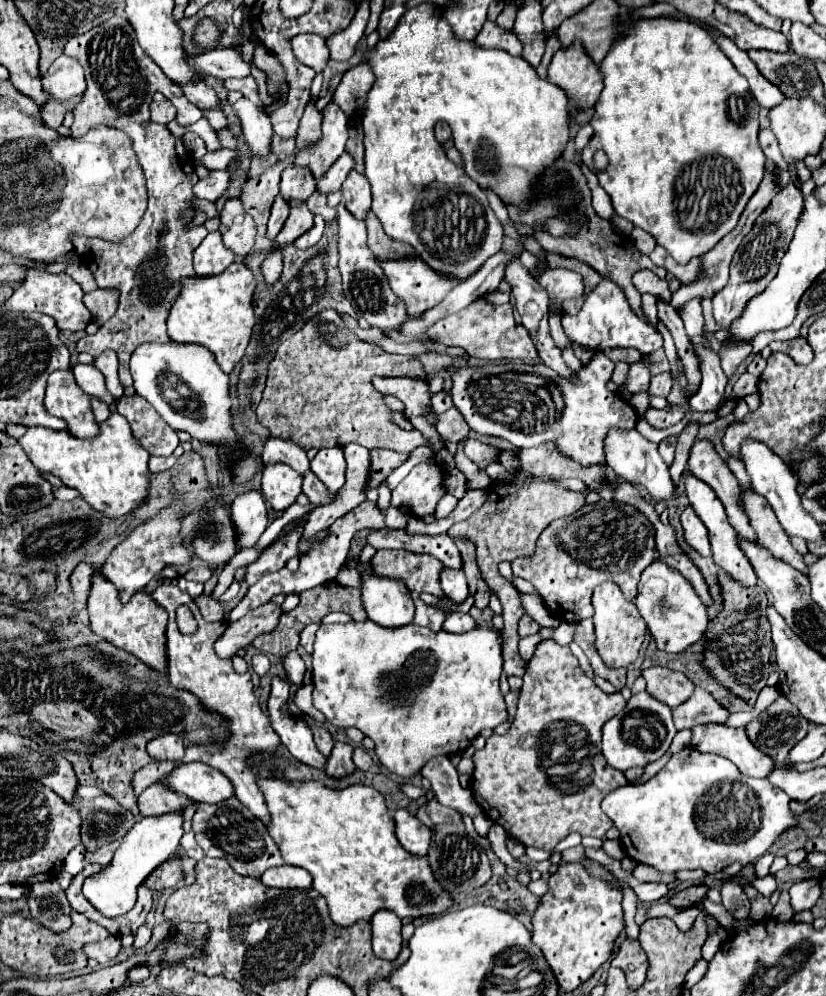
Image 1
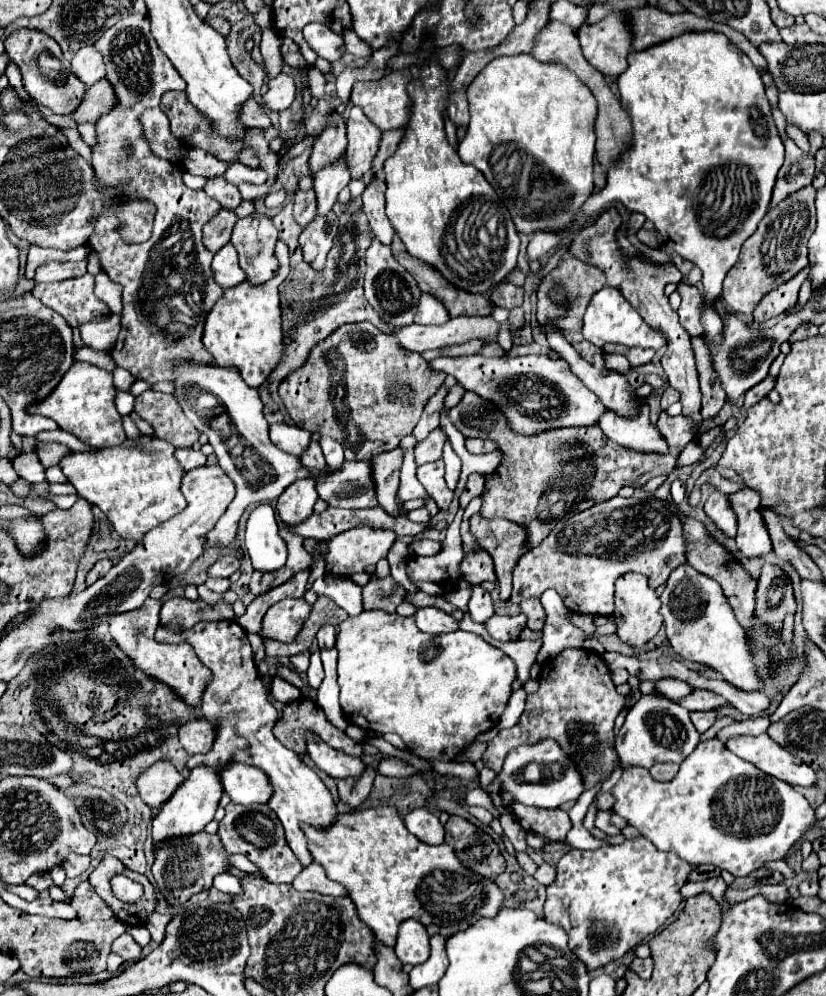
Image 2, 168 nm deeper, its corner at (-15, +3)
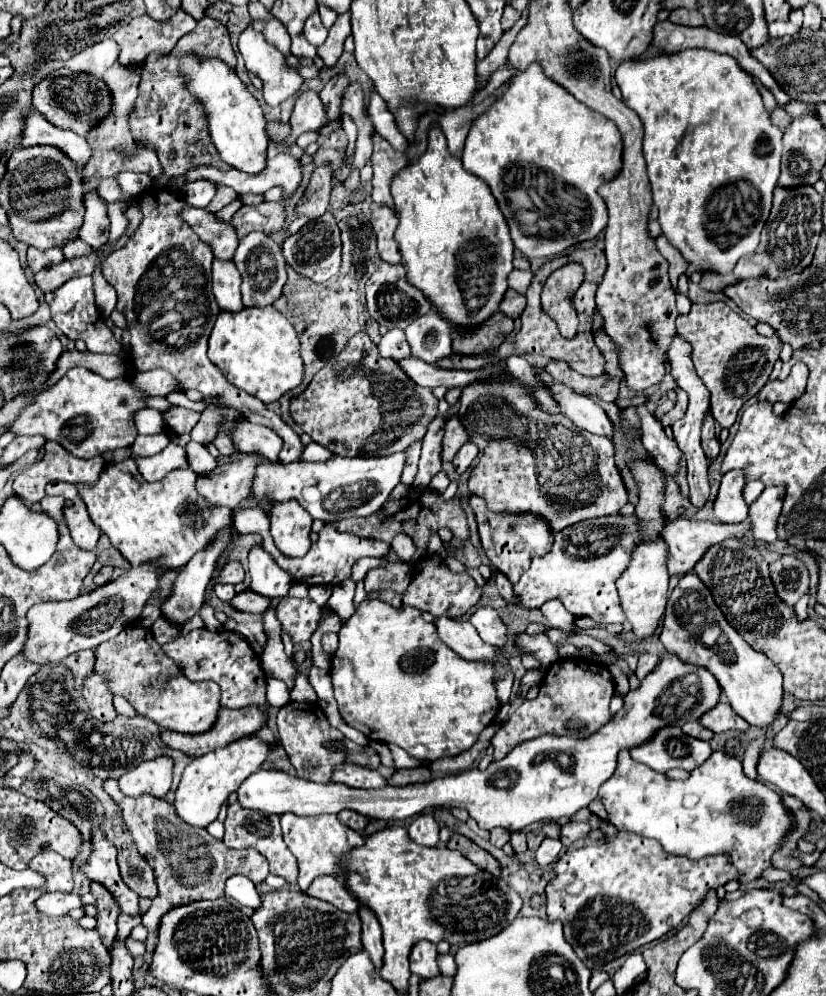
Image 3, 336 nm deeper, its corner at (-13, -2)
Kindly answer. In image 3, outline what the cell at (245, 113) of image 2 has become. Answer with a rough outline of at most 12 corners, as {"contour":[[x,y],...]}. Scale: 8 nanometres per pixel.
{"contour":[[269,122],[267,134],[275,142],[287,140],[291,124]]}

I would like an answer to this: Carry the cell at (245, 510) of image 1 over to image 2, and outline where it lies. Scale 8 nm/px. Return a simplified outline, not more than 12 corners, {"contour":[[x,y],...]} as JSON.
{"contour":[[269,503],[251,511],[245,547],[263,573],[285,565],[287,545]]}

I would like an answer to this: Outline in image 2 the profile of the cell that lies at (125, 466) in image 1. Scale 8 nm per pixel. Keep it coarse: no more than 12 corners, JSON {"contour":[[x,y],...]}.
{"contour":[[175,447],[71,451],[59,463],[121,537],[185,509]]}

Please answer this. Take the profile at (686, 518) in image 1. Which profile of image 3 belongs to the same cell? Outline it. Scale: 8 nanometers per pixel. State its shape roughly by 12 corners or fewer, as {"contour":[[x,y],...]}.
{"contour":[[729,470],[715,500],[715,518],[737,524],[749,516],[745,474]]}

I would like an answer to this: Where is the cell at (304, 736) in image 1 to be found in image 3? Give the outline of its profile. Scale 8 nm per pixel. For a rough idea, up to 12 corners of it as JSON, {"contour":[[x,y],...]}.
{"contour":[[337,766],[331,780],[351,788],[383,788],[377,770]]}

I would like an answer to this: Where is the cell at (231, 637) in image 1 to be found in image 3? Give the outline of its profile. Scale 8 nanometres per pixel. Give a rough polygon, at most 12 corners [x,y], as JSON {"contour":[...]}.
{"contour":[[283,598],[277,620],[295,644],[317,630],[321,606],[309,598]]}

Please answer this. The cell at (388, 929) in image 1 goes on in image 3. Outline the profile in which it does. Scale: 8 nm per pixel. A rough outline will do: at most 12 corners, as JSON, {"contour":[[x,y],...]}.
{"contour":[[417,942],[411,952],[411,972],[419,978],[441,974],[437,946]]}

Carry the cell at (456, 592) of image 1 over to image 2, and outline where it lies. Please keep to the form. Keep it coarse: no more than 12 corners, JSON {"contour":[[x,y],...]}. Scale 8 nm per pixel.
{"contour":[[469,585],[471,619],[483,623],[493,615],[491,595]]}

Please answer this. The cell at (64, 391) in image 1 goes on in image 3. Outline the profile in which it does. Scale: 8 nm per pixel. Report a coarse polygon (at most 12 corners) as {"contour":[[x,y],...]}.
{"contour":[[73,368],[9,430],[77,458],[133,444],[147,394]]}

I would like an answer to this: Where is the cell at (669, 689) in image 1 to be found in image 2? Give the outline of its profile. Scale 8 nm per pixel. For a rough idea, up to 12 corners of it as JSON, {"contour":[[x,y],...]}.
{"contour":[[693,689],[679,705],[689,711],[711,711],[727,705],[713,691]]}

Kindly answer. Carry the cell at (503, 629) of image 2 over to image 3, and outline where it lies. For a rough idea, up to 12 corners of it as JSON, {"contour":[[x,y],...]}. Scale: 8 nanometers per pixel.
{"contour":[[519,634],[517,650],[543,666],[559,660],[557,644],[547,634]]}

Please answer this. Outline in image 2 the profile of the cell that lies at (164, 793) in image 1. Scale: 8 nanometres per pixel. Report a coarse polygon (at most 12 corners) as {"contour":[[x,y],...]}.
{"contour":[[159,761],[137,779],[139,795],[159,809],[185,777]]}

